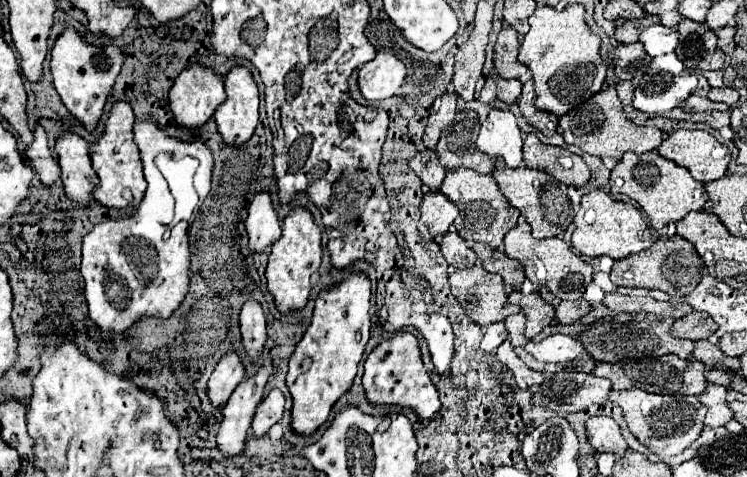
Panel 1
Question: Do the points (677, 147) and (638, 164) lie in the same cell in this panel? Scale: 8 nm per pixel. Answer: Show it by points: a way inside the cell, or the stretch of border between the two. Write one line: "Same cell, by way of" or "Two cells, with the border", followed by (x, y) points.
Two cells, with the border (657, 150), (665, 159), (670, 159), (677, 165), (686, 167), (697, 181), (704, 184)

